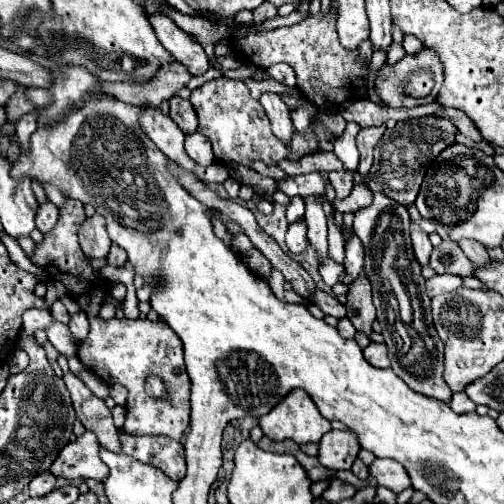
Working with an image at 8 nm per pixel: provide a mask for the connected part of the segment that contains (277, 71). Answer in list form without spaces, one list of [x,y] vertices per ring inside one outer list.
[[[276,63],[272,67],[268,67],[268,75],[272,79],[276,79],[278,83],[286,85],[286,87],[294,87],[296,85],[296,75],[292,71],[290,65],[284,65],[284,63]]]

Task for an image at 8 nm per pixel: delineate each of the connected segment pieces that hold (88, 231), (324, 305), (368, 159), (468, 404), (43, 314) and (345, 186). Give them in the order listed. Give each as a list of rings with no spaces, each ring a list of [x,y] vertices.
[[[98,213],[88,217],[80,227],[80,247],[90,259],[104,259],[110,251],[110,237],[106,231],[106,219]]]
[[[320,289],[314,291],[314,303],[324,311],[324,315],[332,315],[332,317],[338,317],[338,319],[346,317],[346,307],[340,305],[336,297],[326,295],[326,293],[320,291]]]
[[[386,125],[360,129],[360,133],[356,137],[356,145],[358,145],[358,151],[360,151],[360,167],[358,167],[358,171],[362,175],[366,175],[370,171],[370,167],[372,167],[372,151],[374,151],[376,143],[382,139],[384,131],[386,131]]]
[[[464,391],[452,395],[452,399],[450,399],[450,407],[452,407],[454,413],[470,413],[470,411],[476,409],[476,405],[468,399],[468,395],[466,395]]]
[[[28,309],[22,315],[22,319],[24,319],[24,329],[28,333],[34,333],[36,329],[46,329],[52,321],[52,315],[46,309]]]
[[[336,171],[336,173],[330,173],[328,177],[330,177],[332,187],[336,189],[336,197],[338,197],[338,199],[344,199],[344,197],[350,195],[350,189],[352,189],[352,177],[354,177],[352,171],[340,171],[340,173]]]

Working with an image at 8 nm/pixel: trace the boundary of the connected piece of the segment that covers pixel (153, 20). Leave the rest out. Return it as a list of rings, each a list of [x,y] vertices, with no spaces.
[[[160,13],[150,15],[150,25],[156,31],[162,47],[174,57],[174,61],[182,63],[190,71],[190,75],[204,75],[210,69],[210,61],[200,43],[196,43],[190,35],[176,27],[170,17]]]

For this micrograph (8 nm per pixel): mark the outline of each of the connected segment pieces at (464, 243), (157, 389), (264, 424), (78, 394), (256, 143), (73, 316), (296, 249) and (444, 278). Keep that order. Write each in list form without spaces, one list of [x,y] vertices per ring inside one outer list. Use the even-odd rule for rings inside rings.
[[[462,239],[458,245],[460,245],[460,249],[464,251],[464,255],[466,255],[474,265],[486,265],[486,263],[490,263],[488,251],[486,251],[480,243],[476,243],[476,241],[472,241],[472,239]]]
[[[148,375],[148,377],[146,377],[146,383],[144,383],[144,389],[146,389],[146,393],[148,393],[150,397],[154,397],[154,399],[164,399],[164,397],[168,397],[166,385],[164,385],[164,381],[162,381],[158,375]]]
[[[292,391],[284,397],[284,403],[276,405],[268,415],[260,417],[260,427],[272,441],[292,439],[298,445],[318,443],[328,433],[330,421],[316,411],[306,391]]]
[[[66,371],[64,373],[64,383],[72,395],[72,405],[74,411],[78,415],[78,419],[82,421],[82,425],[86,427],[86,431],[92,431],[98,437],[98,443],[108,449],[108,451],[122,451],[120,439],[118,439],[118,431],[112,423],[112,413],[106,407],[106,403],[102,399],[98,399],[74,373]]]
[[[218,77],[206,81],[202,87],[192,91],[188,101],[198,115],[198,131],[210,139],[214,157],[220,163],[240,163],[250,167],[250,161],[258,159],[266,165],[276,165],[282,159],[300,159],[316,151],[316,135],[312,127],[308,129],[308,133],[294,131],[292,147],[284,147],[284,143],[280,143],[270,131],[270,121],[264,107],[250,97],[248,87],[240,79]]]
[[[70,297],[60,298],[60,301],[66,305],[66,309],[68,309],[68,313],[70,313],[70,331],[72,331],[72,335],[78,339],[78,341],[84,341],[86,339],[86,335],[88,335],[88,317],[80,311],[80,307],[70,299]]]
[[[300,219],[300,221],[296,221],[296,223],[292,223],[290,227],[288,227],[288,233],[286,233],[286,247],[288,247],[288,251],[290,253],[302,253],[304,249],[306,249],[306,223],[304,223],[304,219]]]
[[[434,275],[426,279],[426,295],[436,297],[440,293],[450,293],[462,287],[462,279],[458,275]]]

